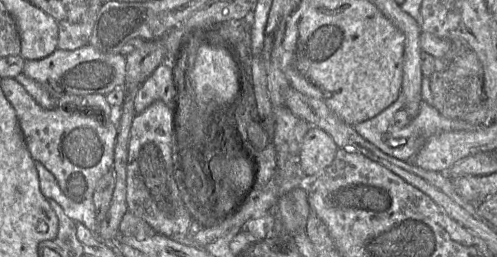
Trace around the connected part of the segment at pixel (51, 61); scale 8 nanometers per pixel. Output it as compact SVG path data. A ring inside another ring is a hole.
M90 44L72 51L57 48L43 59L26 60L22 73L41 84L55 99L68 94L102 94L106 96L116 87L124 85L126 59L122 54L102 53Z

